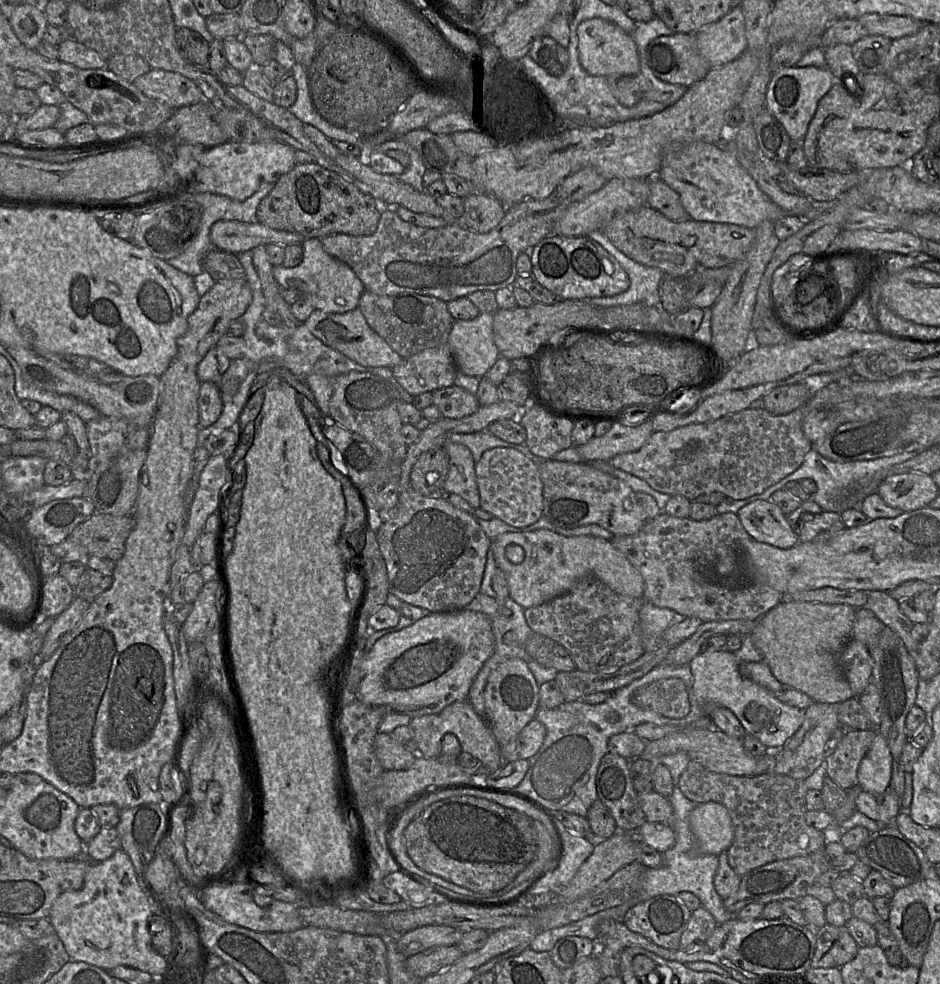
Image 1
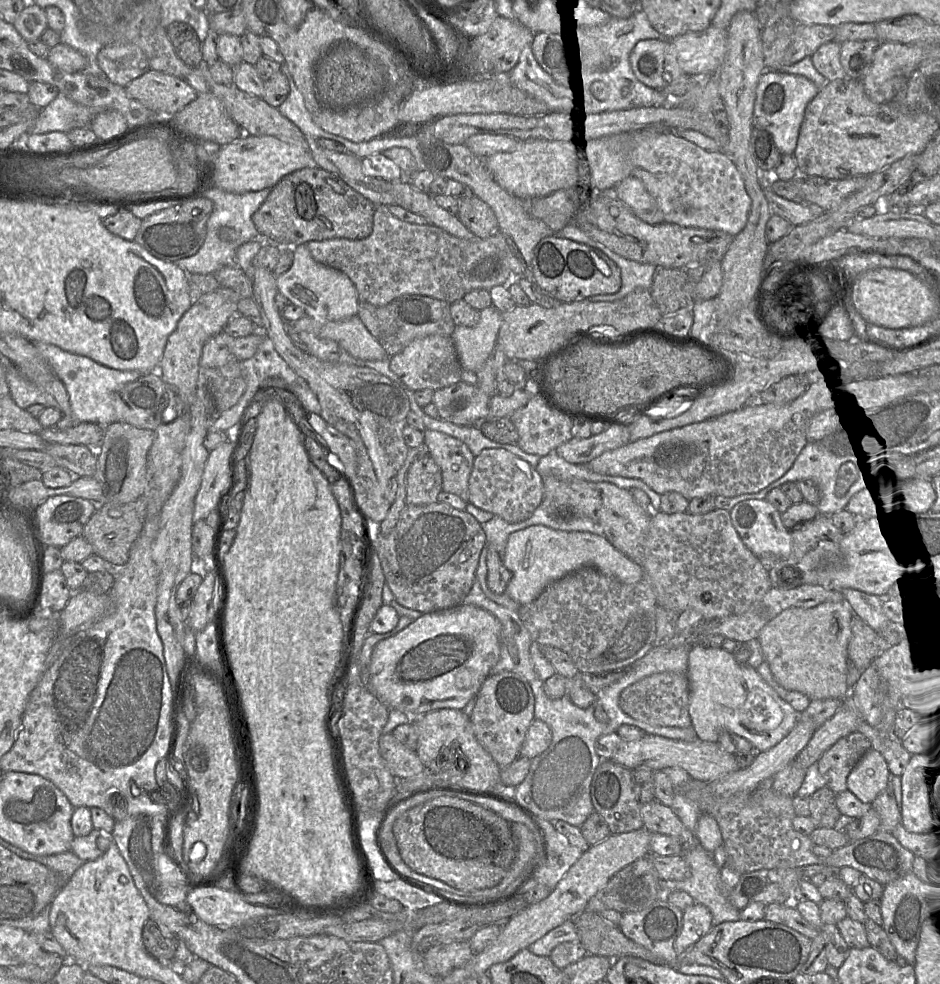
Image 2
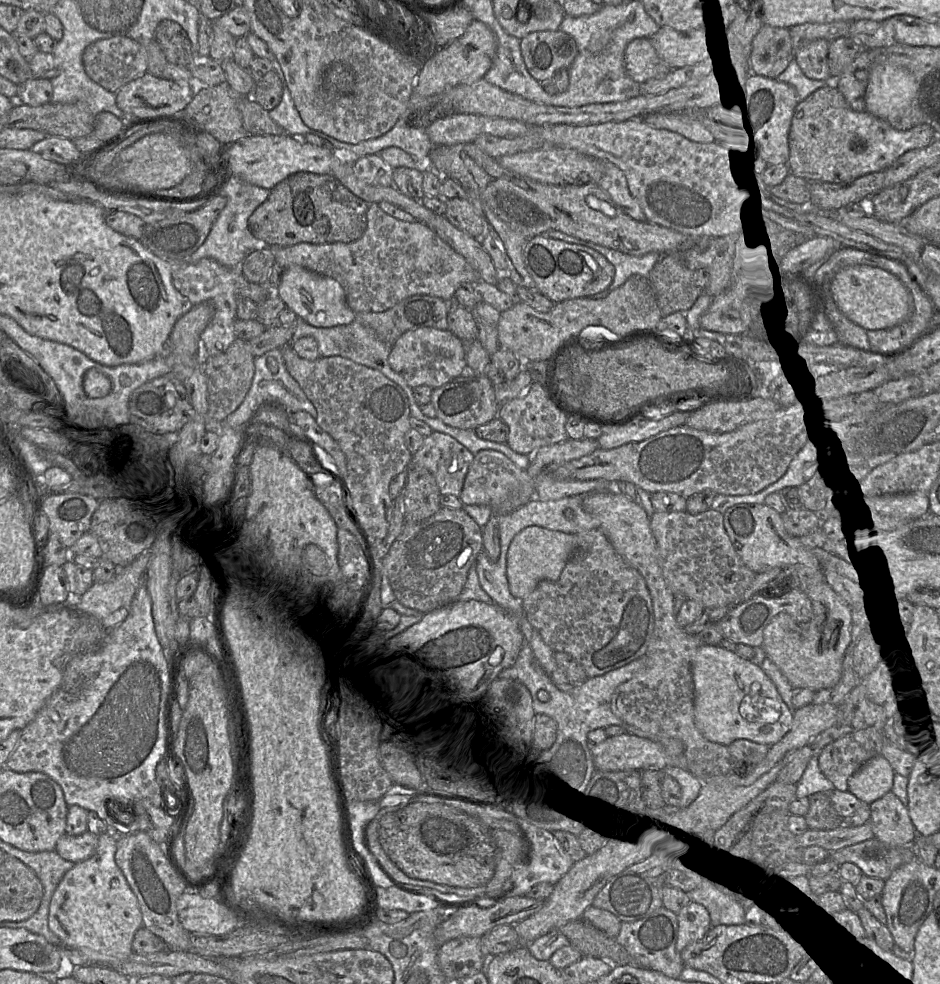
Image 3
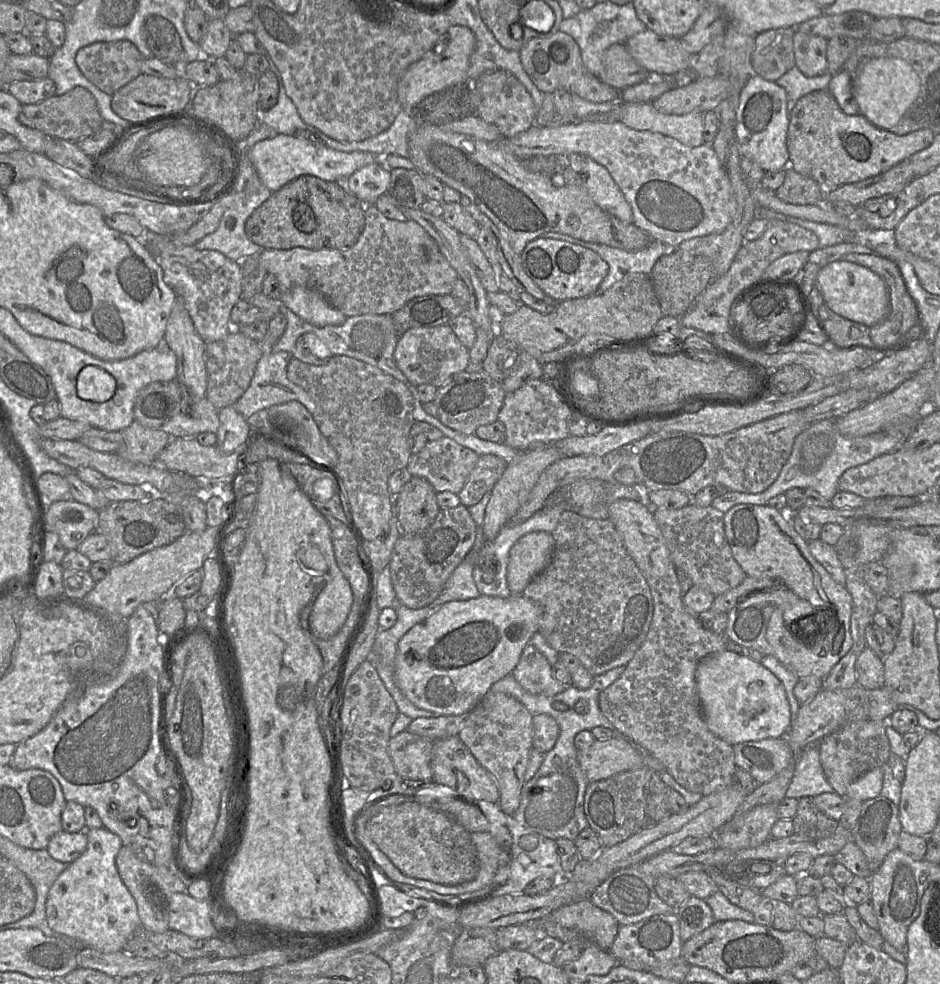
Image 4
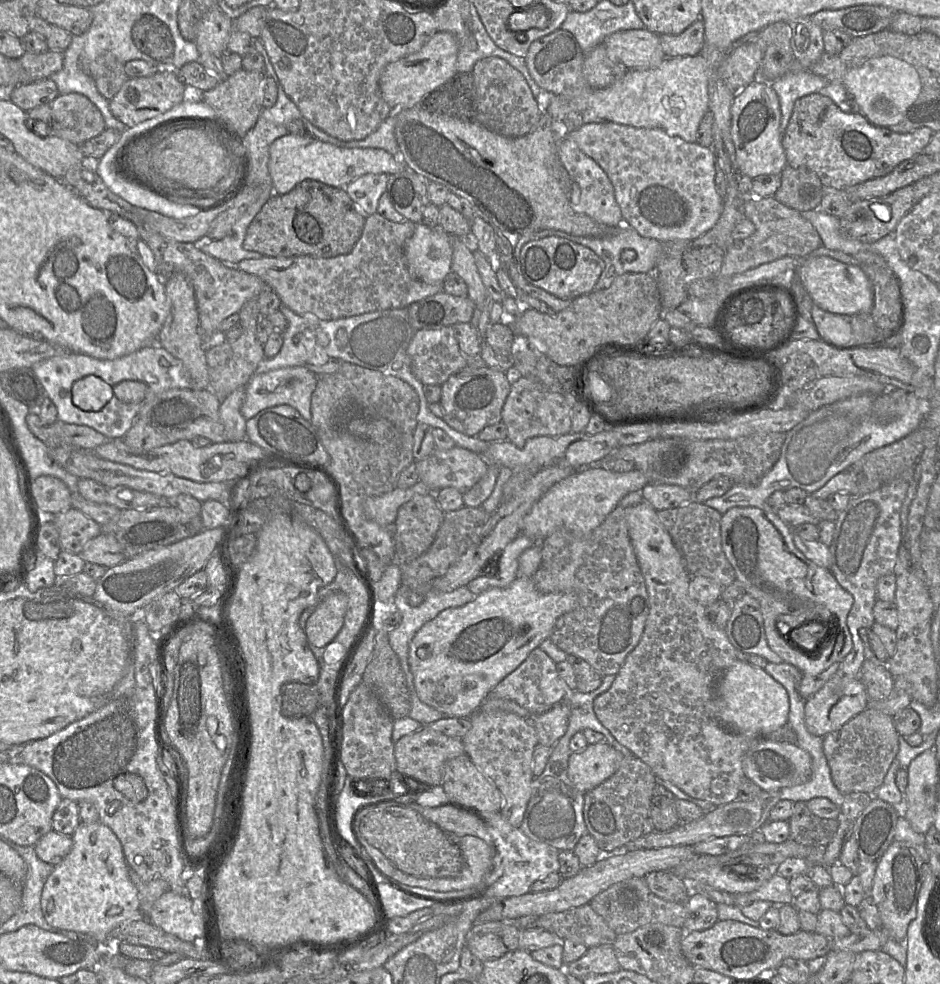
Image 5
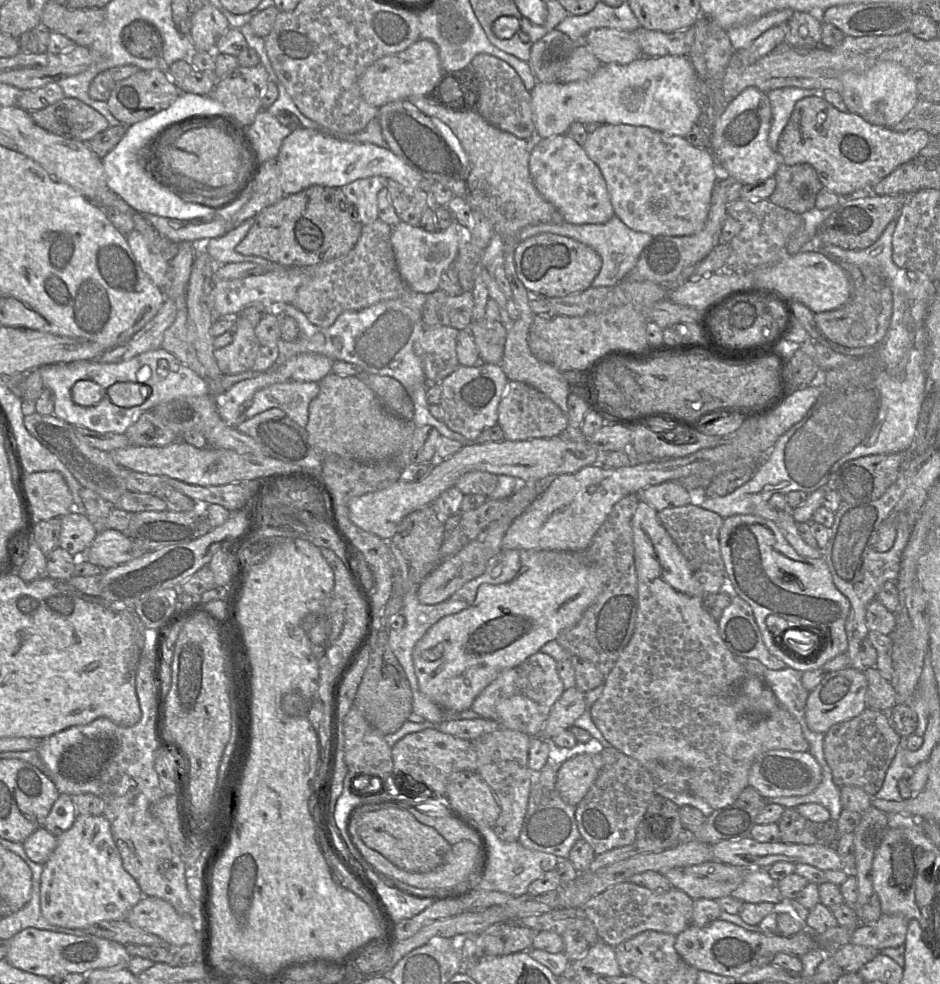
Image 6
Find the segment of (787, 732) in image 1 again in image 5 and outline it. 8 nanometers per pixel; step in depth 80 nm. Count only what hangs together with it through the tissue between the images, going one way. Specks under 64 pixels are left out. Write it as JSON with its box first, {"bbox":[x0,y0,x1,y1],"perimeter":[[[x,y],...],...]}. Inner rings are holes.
{"bbox":[717,660,788,738],"perimeter":[[[736,660],[717,685],[717,718],[726,728],[754,738],[766,738],[788,725],[786,689],[764,669]]]}

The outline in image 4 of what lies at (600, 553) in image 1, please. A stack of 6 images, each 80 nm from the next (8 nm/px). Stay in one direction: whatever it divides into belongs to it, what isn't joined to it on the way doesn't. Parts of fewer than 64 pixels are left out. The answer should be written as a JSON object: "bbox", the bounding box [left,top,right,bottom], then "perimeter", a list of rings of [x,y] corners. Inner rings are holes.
{"bbox":[507,531,554,595],"perimeter":[[[543,531],[530,532],[513,545],[507,568],[511,595],[522,594],[528,583],[549,565],[554,545],[552,534]]]}

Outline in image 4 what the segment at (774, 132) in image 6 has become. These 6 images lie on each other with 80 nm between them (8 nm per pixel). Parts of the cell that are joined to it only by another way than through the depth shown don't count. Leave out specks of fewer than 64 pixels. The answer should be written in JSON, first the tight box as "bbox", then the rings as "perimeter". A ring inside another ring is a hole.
{"bbox":[776,65,831,117],"perimeter":[[[796,65],[780,77],[776,83],[786,91],[789,117],[801,97],[816,90],[826,90],[831,77],[828,72],[814,77],[805,76]]]}

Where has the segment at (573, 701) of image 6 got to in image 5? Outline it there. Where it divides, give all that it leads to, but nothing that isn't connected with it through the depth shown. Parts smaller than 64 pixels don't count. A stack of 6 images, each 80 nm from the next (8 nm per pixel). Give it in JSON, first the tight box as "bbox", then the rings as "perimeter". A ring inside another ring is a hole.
{"bbox":[531,701,570,748],"perimeter":[[[561,701],[550,710],[532,716],[531,723],[536,730],[538,743],[552,748],[565,734],[570,713],[570,706],[565,701]]]}

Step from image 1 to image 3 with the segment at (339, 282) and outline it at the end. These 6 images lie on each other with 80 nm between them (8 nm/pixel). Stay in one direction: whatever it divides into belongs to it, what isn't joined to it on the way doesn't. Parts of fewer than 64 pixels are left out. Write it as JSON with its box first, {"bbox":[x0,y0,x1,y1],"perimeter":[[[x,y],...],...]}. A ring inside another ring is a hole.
{"bbox":[277,265,356,328],"perimeter":[[[298,265],[290,266],[285,270],[277,288],[277,294],[286,308],[314,327],[331,328],[348,325],[356,317],[356,313],[348,306],[344,289],[338,281]]]}

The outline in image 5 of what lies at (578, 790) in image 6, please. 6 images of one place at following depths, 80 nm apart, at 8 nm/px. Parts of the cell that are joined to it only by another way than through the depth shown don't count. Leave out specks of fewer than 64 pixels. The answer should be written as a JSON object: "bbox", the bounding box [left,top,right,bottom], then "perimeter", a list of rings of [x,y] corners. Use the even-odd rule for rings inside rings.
{"bbox":[568,742,624,793],"perimeter":[[[606,742],[589,744],[585,749],[572,753],[568,762],[568,777],[574,787],[587,793],[610,778],[620,767],[624,755]]]}

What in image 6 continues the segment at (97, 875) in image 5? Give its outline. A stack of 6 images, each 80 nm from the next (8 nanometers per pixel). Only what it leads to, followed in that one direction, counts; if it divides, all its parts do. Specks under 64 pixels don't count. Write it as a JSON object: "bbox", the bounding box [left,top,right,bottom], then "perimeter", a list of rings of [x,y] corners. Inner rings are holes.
{"bbox":[40,814,148,929],"perimeter":[[[78,814],[71,828],[57,836],[57,846],[43,866],[40,885],[41,912],[44,918],[54,925],[84,929],[101,921],[126,920],[129,911],[142,897],[148,896],[123,867],[110,822],[104,815]]]}

